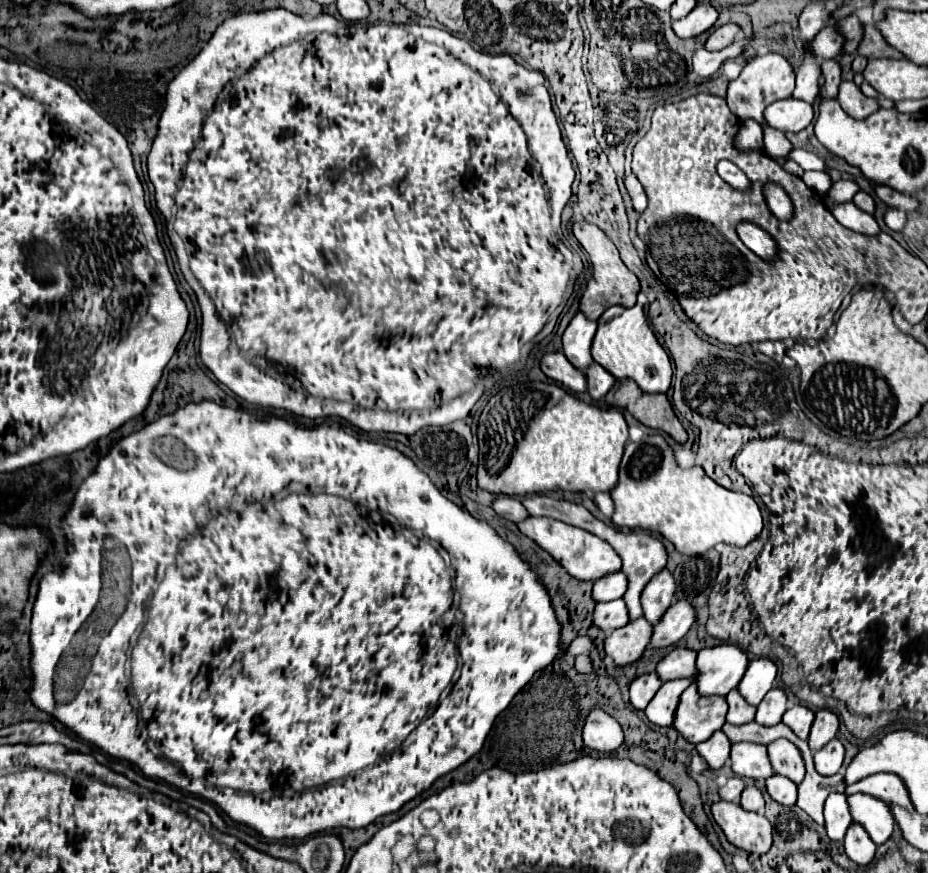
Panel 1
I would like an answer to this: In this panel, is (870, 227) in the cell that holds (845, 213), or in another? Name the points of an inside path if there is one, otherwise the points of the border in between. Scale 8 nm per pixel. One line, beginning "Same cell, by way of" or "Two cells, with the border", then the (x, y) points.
Same cell, by way of (858, 220)

